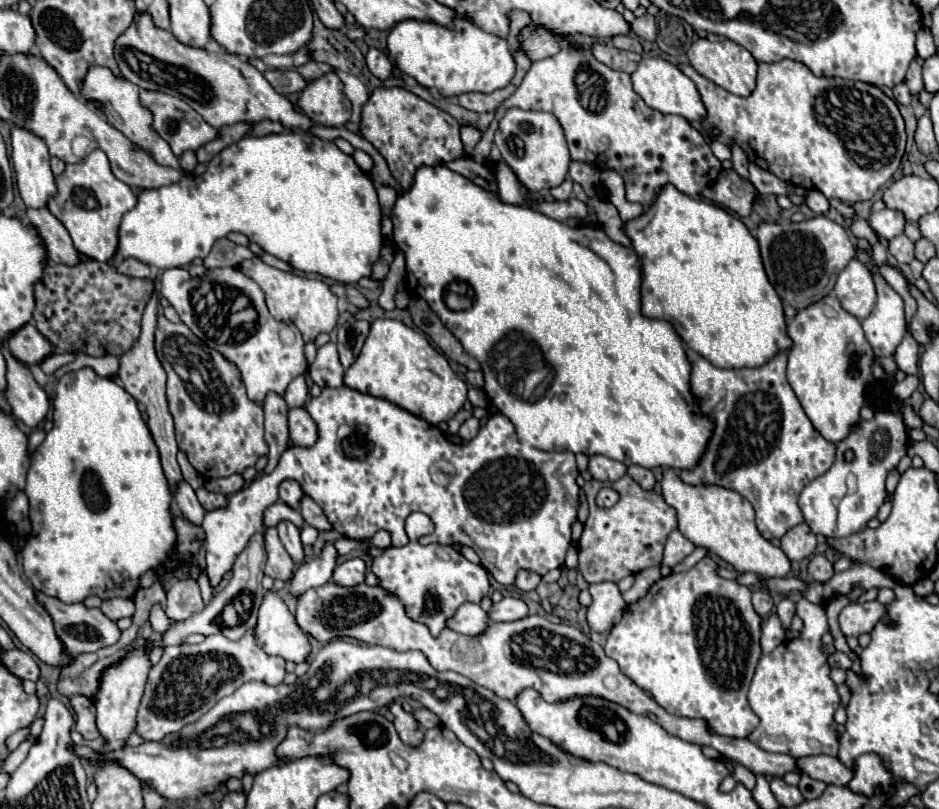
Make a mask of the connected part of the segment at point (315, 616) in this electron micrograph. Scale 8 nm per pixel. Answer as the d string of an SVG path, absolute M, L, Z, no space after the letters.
M329 580L327 584L311 588L297 598L295 622L307 636L313 636L323 644L341 636L349 636L365 644L379 644L397 652L419 650L429 658L435 670L459 672L475 684L493 690L499 698L505 700L513 700L523 688L535 688L545 700L567 700L567 696L601 696L625 706L635 714L647 716L669 734L685 742L713 746L719 754L737 760L755 774L773 778L797 770L795 758L787 754L771 754L745 738L741 740L715 734L709 730L707 720L679 718L663 712L663 708L659 708L659 704L655 704L651 696L647 696L637 684L631 684L631 680L627 680L627 676L619 672L615 660L611 660L597 642L593 642L589 636L585 636L573 626L555 624L543 616L525 616L523 620L501 624L493 622L483 634L477 636L465 636L443 628L441 634L433 638L429 628L421 622L411 620L405 612L403 602L385 588L367 584L347 588Z

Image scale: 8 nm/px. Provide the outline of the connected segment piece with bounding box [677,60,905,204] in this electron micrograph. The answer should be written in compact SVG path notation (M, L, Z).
M781 60L775 64L759 64L757 88L751 96L735 96L715 82L701 76L693 66L677 66L685 76L689 76L707 108L707 120L703 128L711 134L711 128L719 128L719 142L731 146L737 142L749 156L749 160L761 168L767 168L777 178L823 192L827 198L837 198L841 202L853 204L859 200L871 200L873 194L891 180L893 172L899 168L905 152L905 124L897 104L877 86L843 80L843 78L819 78L805 64L795 60Z

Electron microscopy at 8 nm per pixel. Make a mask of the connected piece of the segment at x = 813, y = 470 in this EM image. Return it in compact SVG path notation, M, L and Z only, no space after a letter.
M779 350L775 358L759 368L739 368L739 370L723 370L713 366L709 360L699 358L691 364L691 392L697 398L697 410L701 416L713 420L715 428L711 440L691 470L681 470L681 480L687 484L719 484L743 494L749 502L753 502L757 528L765 540L781 538L793 526L803 522L803 514L797 506L801 490L825 474L835 462L835 444L825 440L811 424L807 414L803 412L793 388L785 378L787 368L787 352Z

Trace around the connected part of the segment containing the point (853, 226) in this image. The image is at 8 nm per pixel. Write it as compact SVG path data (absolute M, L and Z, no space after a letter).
M855 216L855 218L851 220L851 224L849 224L847 230L849 230L849 234L855 236L855 238L865 238L871 248L873 248L875 242L879 242L877 234L875 234L873 228L867 224L867 220L863 220L863 218L859 218L859 216Z

